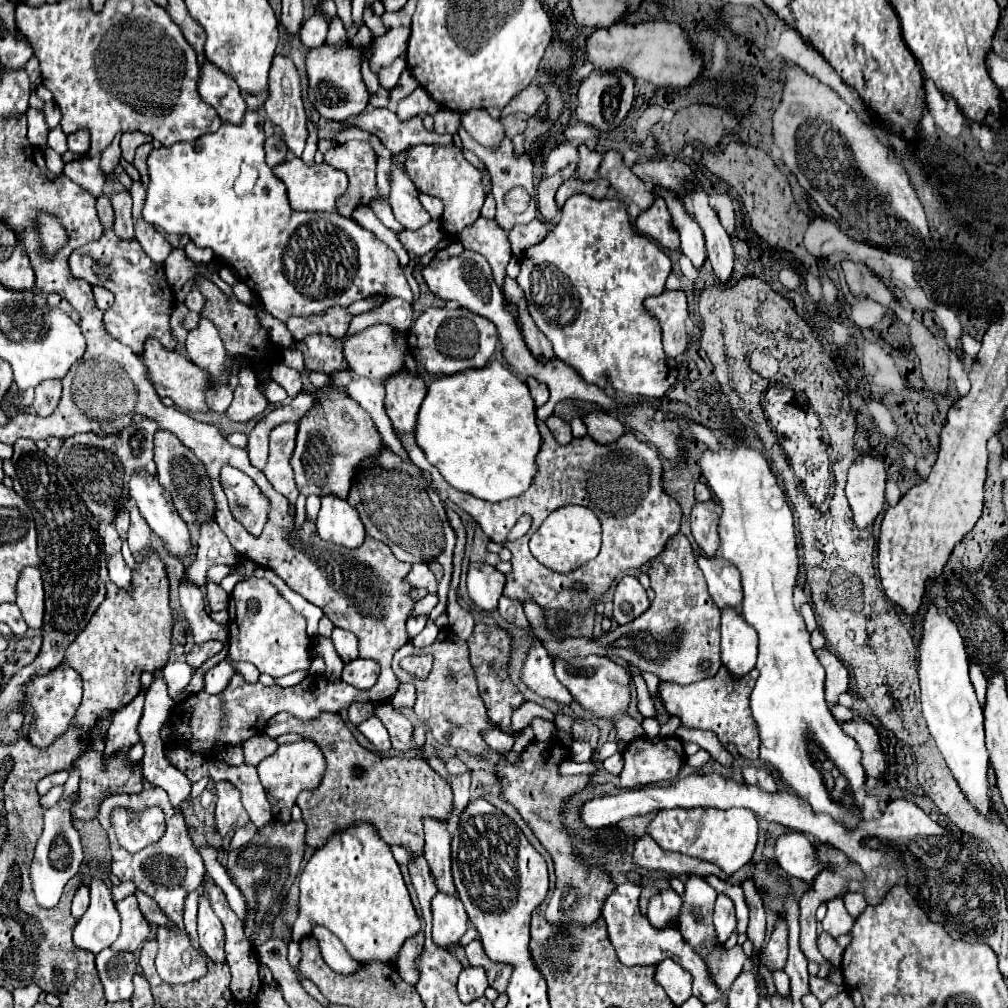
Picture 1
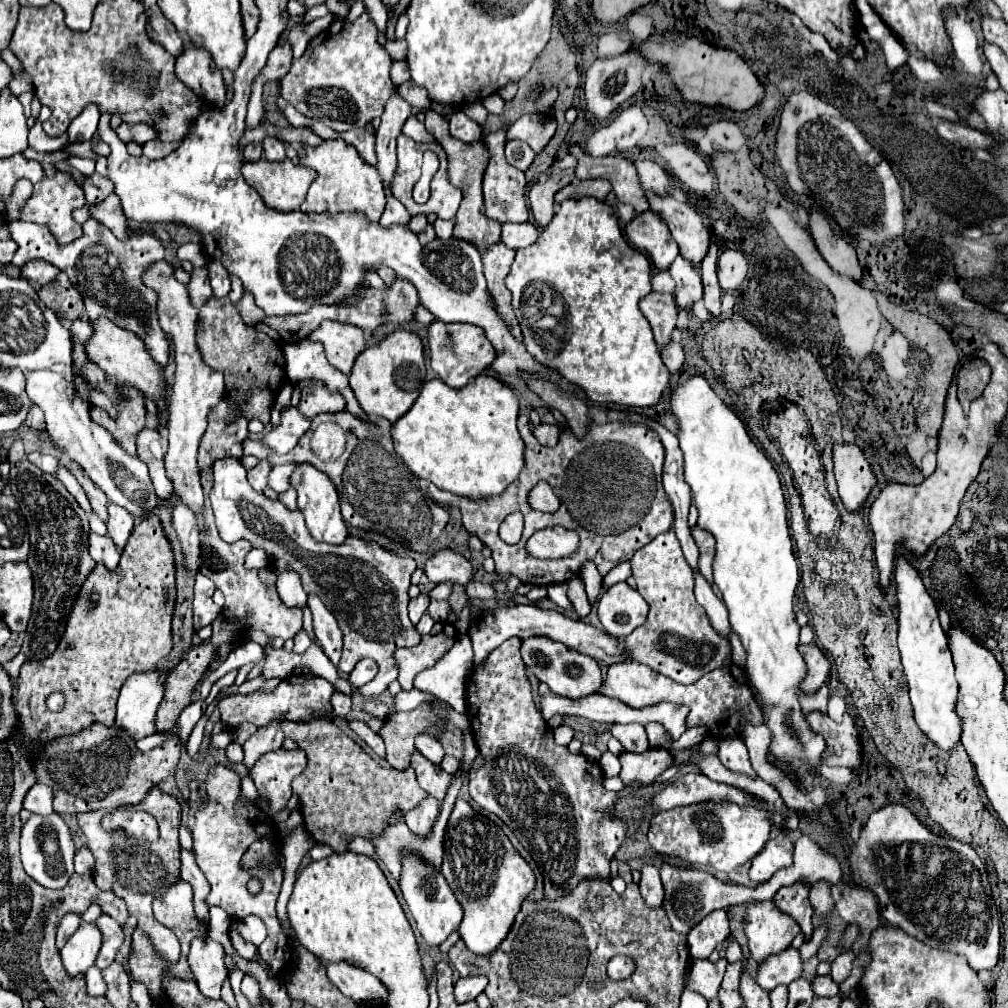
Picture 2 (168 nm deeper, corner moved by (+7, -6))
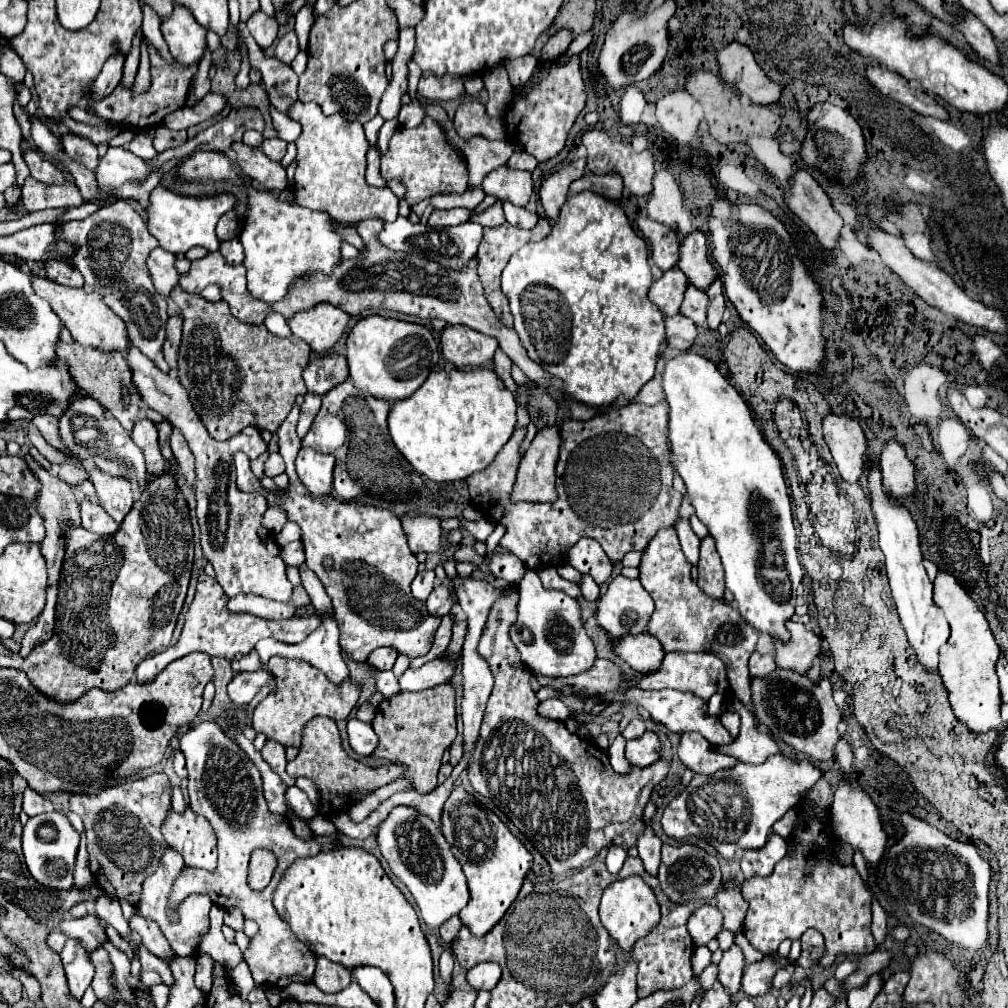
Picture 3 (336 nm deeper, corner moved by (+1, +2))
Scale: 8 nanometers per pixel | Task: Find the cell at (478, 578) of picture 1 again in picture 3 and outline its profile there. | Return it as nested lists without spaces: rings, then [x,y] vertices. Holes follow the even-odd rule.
[[[406,516],[402,518],[402,526],[408,536],[408,546],[414,554],[418,552],[446,552],[444,544],[444,534],[438,518],[428,518],[428,516]]]

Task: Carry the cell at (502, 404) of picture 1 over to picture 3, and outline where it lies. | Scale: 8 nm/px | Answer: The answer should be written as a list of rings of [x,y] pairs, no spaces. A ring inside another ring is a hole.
[[[440,370],[402,402],[390,408],[390,438],[414,466],[434,482],[454,482],[486,470],[516,428],[516,400],[494,370]]]

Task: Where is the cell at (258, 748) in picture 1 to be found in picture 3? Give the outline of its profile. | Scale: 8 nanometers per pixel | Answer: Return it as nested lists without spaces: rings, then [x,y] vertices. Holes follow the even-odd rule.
[[[270,658],[266,668],[276,676],[276,692],[268,694],[254,710],[252,728],[258,734],[264,734],[268,740],[276,740],[282,746],[300,746],[302,726],[306,720],[314,716],[328,716],[332,720],[346,720],[352,708],[358,702],[360,686],[356,682],[346,682],[346,686],[334,686],[328,678],[314,670],[314,666],[306,666],[304,662],[294,662],[288,658]]]

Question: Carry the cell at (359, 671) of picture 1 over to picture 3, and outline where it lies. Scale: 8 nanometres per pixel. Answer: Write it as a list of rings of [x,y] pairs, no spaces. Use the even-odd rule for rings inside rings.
[[[376,648],[368,656],[368,664],[372,668],[376,668],[376,670],[392,670],[396,658],[398,658],[398,654],[394,654],[394,650],[390,650],[390,648]]]

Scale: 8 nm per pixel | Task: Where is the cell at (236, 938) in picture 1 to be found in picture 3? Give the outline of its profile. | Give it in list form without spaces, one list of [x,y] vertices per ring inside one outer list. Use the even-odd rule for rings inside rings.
[[[188,808],[186,814],[176,814],[170,810],[162,834],[166,842],[184,858],[190,868],[204,868],[208,872],[216,870],[216,850],[214,850],[214,830],[206,818],[198,818]]]

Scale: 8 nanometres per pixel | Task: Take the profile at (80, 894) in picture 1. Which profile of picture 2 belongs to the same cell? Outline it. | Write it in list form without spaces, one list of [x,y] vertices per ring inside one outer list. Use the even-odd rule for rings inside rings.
[[[66,914],[58,926],[58,934],[56,934],[56,948],[62,948],[66,944],[66,940],[76,932],[76,928],[80,926],[80,916],[76,914]]]

